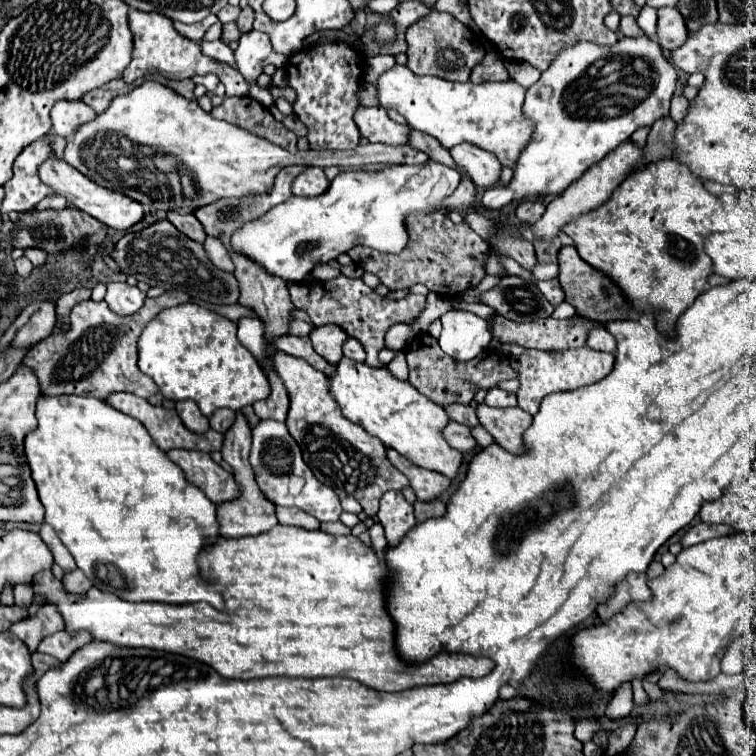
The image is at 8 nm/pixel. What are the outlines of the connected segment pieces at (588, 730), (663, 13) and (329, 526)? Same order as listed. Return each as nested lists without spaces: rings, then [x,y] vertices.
[[[581,719],[575,723],[575,737],[579,741],[589,741],[599,729],[599,721],[595,719]]]
[[[675,7],[657,9],[657,43],[665,51],[673,51],[687,41],[687,27],[681,13]]]
[[[341,521],[335,523],[321,523],[321,531],[329,533],[329,535],[351,535],[351,529],[347,525],[343,525]]]

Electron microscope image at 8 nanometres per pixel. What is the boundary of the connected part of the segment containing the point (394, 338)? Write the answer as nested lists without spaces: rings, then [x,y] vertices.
[[[393,325],[385,335],[385,345],[389,349],[403,351],[413,341],[413,337],[415,337],[415,333],[407,325]]]

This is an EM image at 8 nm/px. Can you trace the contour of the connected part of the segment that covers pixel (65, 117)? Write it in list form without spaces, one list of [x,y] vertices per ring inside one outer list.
[[[59,101],[51,109],[53,131],[67,139],[67,137],[71,137],[71,133],[75,133],[75,129],[79,125],[83,125],[85,121],[93,121],[95,115],[97,113],[83,101]]]

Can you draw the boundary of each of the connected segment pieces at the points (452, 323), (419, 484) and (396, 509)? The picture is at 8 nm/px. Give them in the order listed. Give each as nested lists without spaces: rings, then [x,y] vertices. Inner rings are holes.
[[[449,311],[441,317],[441,349],[457,361],[471,361],[483,353],[491,341],[485,319],[467,311]]]
[[[389,449],[387,457],[403,475],[409,477],[411,487],[413,487],[419,501],[441,499],[443,493],[451,487],[451,479],[447,479],[435,471],[427,471],[417,465],[411,465],[411,461],[407,461],[403,455],[395,453],[395,449]]]
[[[387,491],[381,497],[381,509],[377,517],[385,529],[389,547],[397,547],[401,539],[407,535],[407,531],[411,531],[417,525],[413,515],[413,505],[405,501],[401,491]]]

